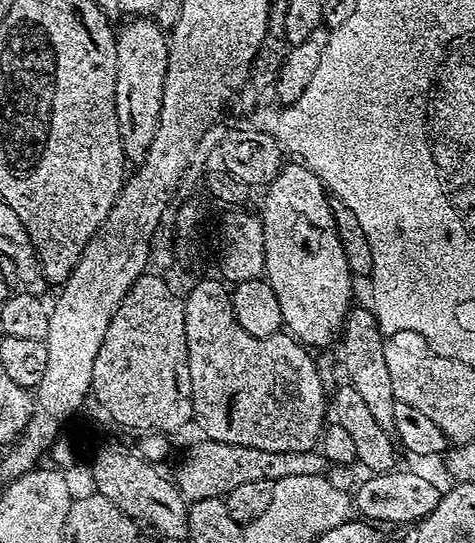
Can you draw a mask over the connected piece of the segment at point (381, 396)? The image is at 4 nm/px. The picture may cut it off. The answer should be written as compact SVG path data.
M352 307L342 329L343 362L348 374L347 380L352 387L362 395L363 402L370 408L375 422L383 430L392 433L394 430L394 407L397 400L391 385L391 374L388 373L387 362L384 359L384 333L378 326L377 317L370 307Z

